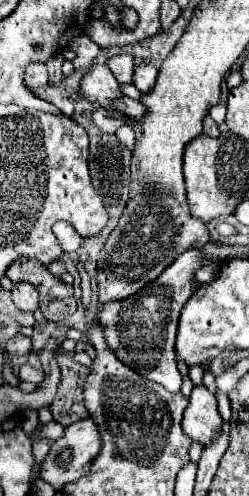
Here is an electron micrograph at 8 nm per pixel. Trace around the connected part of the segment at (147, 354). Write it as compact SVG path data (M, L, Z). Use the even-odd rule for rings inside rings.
M189 249L181 253L175 263L171 263L137 295L131 295L131 299L109 301L99 311L99 323L105 331L105 341L109 343L109 349L127 367L133 367L133 371L137 371L141 377L163 385L169 393L181 391L181 375L175 361L175 335L179 313L193 293L191 281L193 273L201 267L199 263L219 263L219 259L203 255L203 249ZM159 319L161 323L165 323L165 329L159 329Z

